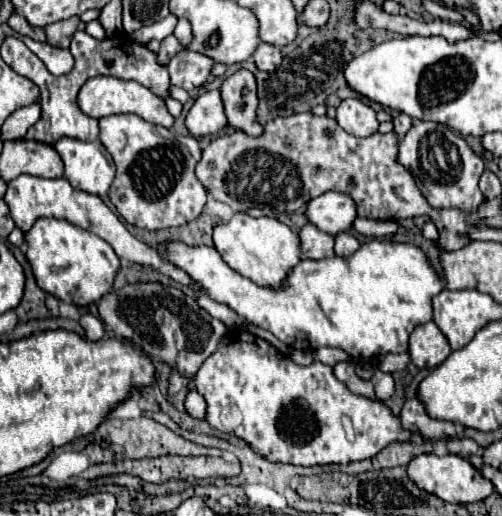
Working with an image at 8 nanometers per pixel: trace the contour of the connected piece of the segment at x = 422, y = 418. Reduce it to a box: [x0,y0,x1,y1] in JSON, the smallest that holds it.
[399,398,457,440]

